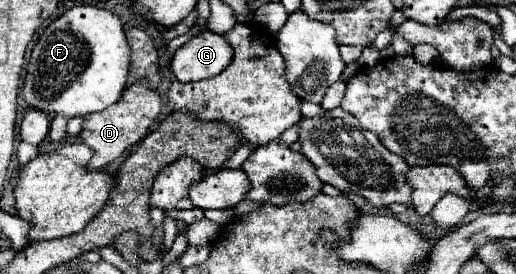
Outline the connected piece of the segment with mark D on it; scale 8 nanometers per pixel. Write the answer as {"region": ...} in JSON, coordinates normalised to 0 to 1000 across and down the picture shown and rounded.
{"region":[[[271,292],[271,299],[260,299],[256,314],[248,314],[236,336],[236,358],[221,387],[198,401],[190,416],[167,423],[159,482],[151,489],[155,511],[182,547],[182,569],[174,577],[167,613],[171,620],[202,613],[213,591],[221,591],[229,569],[248,555],[252,533],[271,526],[279,511],[279,496],[291,482],[287,467],[295,460],[295,445],[302,438],[310,401],[314,401],[314,358],[283,314],[283,292]]]}

